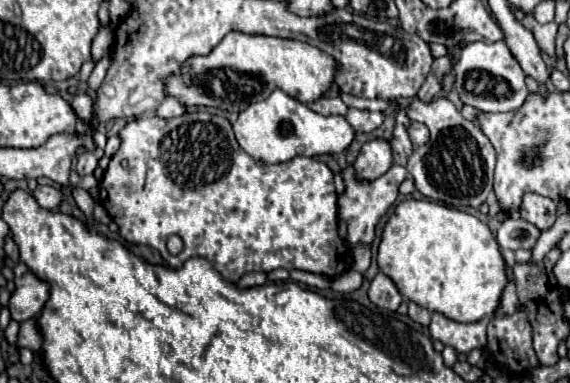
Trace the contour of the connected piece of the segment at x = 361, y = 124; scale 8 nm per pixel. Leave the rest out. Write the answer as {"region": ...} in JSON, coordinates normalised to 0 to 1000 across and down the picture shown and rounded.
{"region":[[[621,279],[611,282],[605,305],[625,347],[649,347],[667,332],[674,316],[670,292],[637,290]]]}

